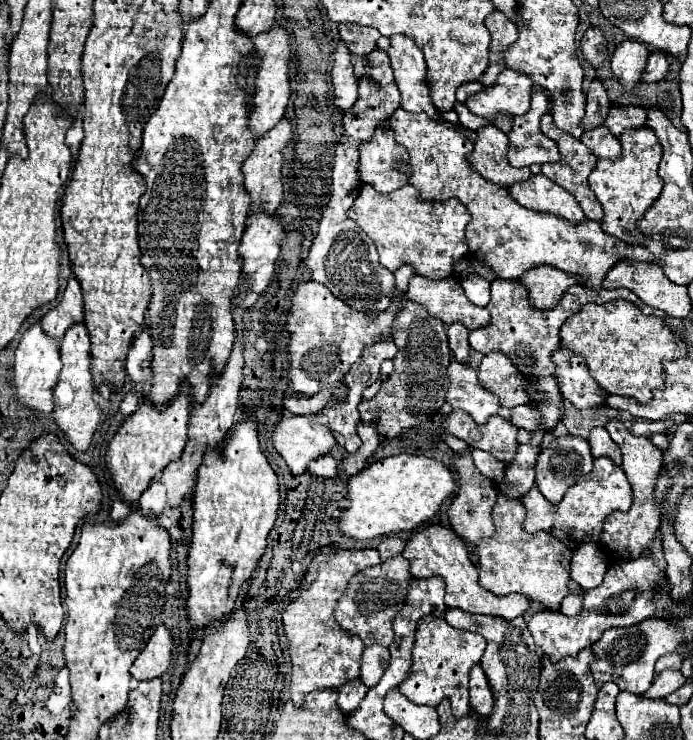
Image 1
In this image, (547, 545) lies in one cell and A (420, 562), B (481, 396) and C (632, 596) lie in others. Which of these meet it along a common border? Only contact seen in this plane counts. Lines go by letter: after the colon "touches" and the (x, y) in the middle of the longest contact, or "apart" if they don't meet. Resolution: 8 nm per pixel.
A: touches (493, 592)
B: apart
C: touches (551, 610)

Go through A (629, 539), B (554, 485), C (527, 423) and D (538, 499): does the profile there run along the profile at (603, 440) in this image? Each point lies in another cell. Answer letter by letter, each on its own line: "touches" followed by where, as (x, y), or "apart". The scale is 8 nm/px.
A: touches (615, 445)
B: touches (590, 448)
C: apart
D: touches (610, 459)

